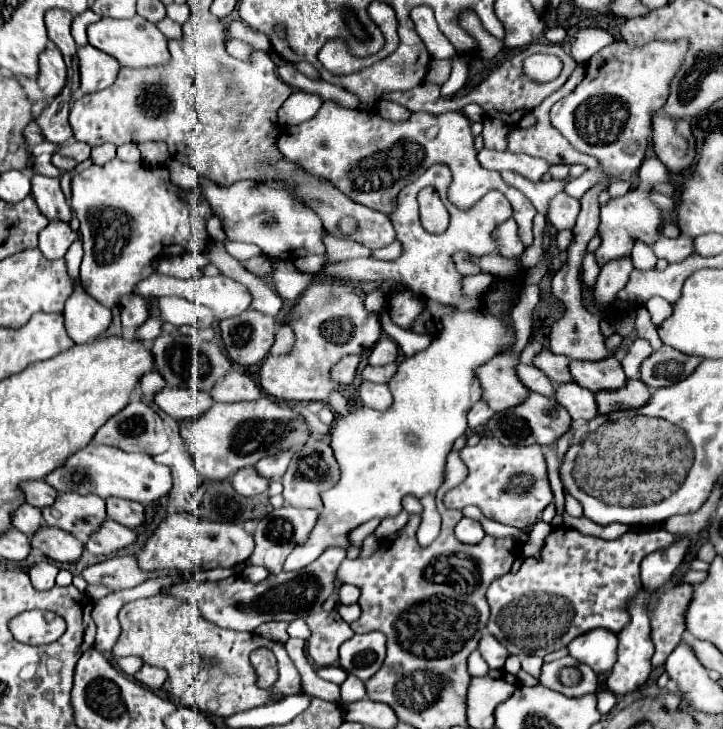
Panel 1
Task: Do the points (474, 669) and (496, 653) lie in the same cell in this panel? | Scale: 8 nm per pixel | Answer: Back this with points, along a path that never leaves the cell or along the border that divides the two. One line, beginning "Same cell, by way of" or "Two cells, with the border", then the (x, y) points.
Two cells, with the border (477, 650), (481, 653), (481, 656), (484, 658), (484, 661), (486, 661), (486, 663), (488, 664), (490, 671)

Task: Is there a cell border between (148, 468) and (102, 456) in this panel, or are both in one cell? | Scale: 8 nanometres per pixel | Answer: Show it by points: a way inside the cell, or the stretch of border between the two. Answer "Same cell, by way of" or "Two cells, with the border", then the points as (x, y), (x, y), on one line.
Same cell, by way of (122, 473)

